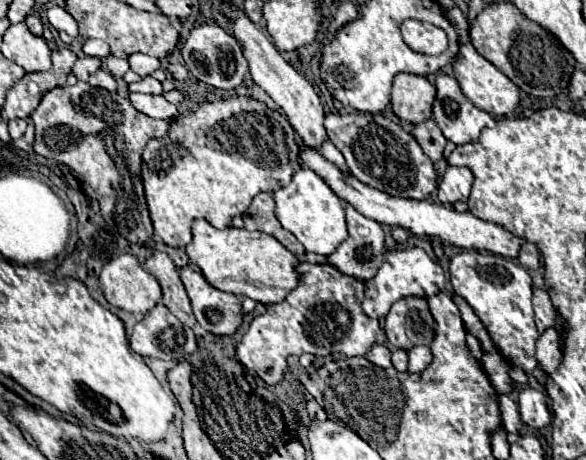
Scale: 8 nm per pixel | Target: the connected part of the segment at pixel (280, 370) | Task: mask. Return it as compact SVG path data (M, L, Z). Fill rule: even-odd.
M328 263L324 265L300 265L302 279L294 291L286 295L282 303L268 305L264 315L252 319L246 335L242 337L236 359L250 371L254 371L268 385L282 381L286 373L286 357L312 353L316 357L328 357L330 353L342 353L346 357L366 355L376 343L382 328L378 319L370 319L362 311L366 285L358 279L342 275Z

